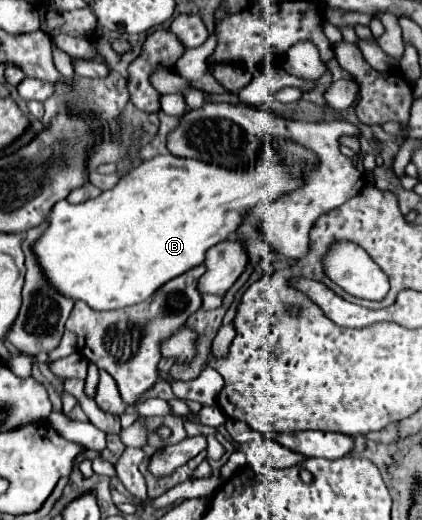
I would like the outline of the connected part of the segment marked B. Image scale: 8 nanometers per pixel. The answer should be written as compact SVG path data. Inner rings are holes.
M288 142L278 146L278 150L276 146L266 144L258 164L240 172L210 166L200 160L176 158L172 154L154 156L152 160L130 170L114 188L102 192L94 200L86 200L82 204L60 200L50 212L50 226L32 246L38 266L42 274L46 274L50 286L74 302L86 302L92 310L118 310L144 302L168 280L188 272L194 266L200 266L206 252L218 242L226 240L240 226L244 212L256 204L270 204L298 186L298 172L294 172L290 164L282 162L282 152L290 160L314 158L314 154L308 150Z

